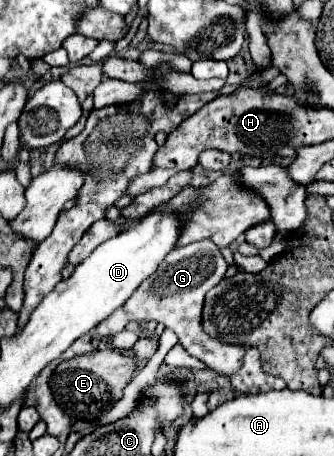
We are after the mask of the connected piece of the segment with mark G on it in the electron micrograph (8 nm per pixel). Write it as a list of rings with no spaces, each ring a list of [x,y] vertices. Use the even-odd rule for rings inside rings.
[[[203,239],[175,249],[173,253],[167,255],[165,263],[161,263],[157,275],[151,275],[149,279],[145,279],[145,283],[141,283],[141,287],[133,293],[133,297],[125,305],[121,305],[113,315],[109,315],[105,323],[97,325],[95,335],[111,337],[123,331],[131,321],[163,323],[165,327],[175,331],[175,335],[179,337],[179,343],[185,347],[189,355],[203,361],[209,369],[215,369],[223,375],[231,375],[233,371],[237,371],[237,367],[241,367],[245,349],[241,345],[229,345],[217,337],[207,335],[201,325],[205,293],[225,277],[227,267],[229,265],[225,263],[221,251],[211,239]]]

